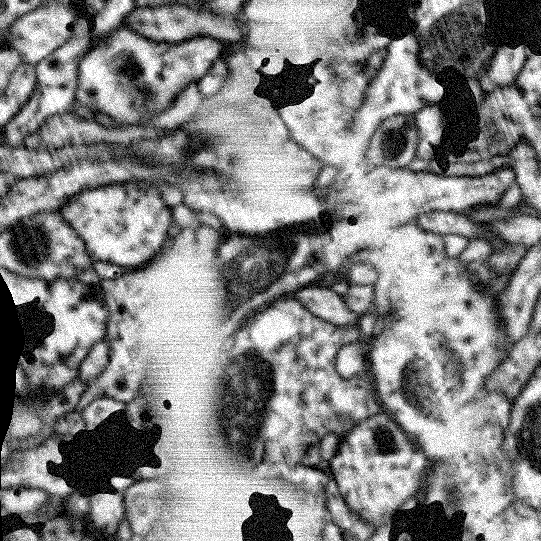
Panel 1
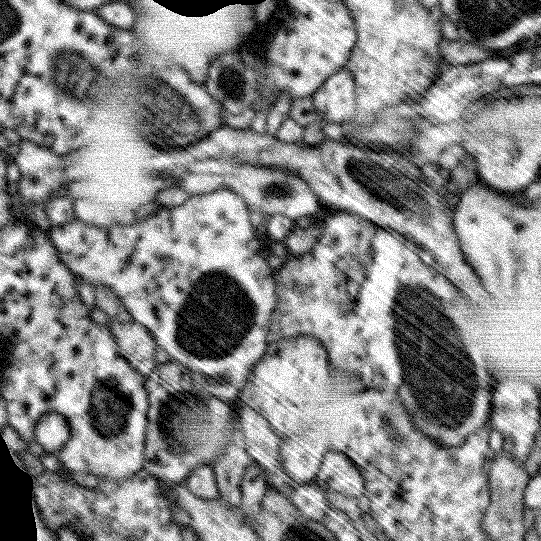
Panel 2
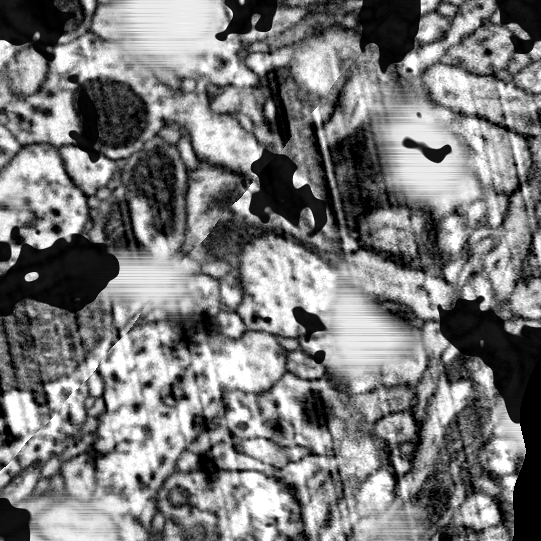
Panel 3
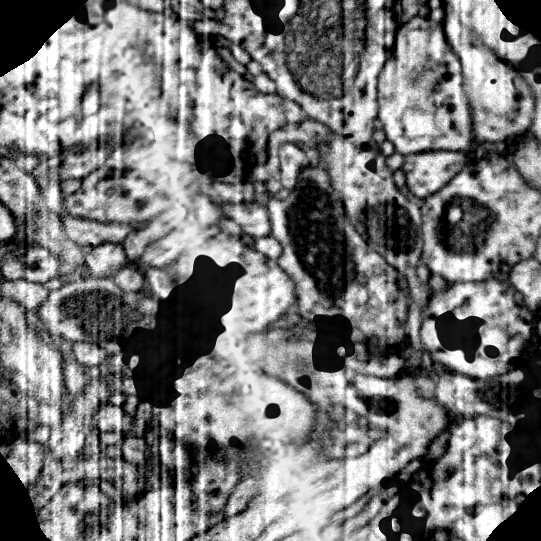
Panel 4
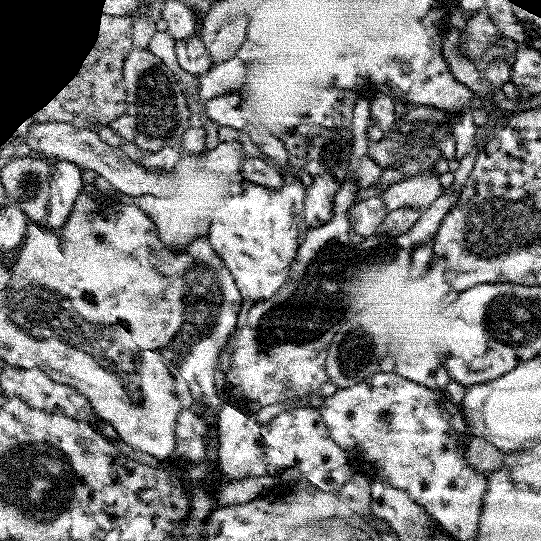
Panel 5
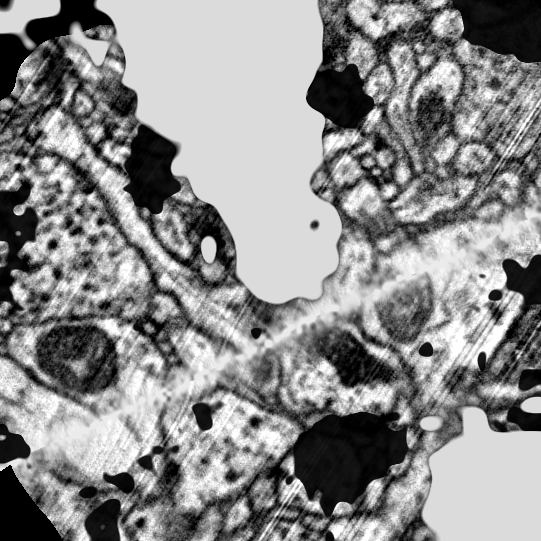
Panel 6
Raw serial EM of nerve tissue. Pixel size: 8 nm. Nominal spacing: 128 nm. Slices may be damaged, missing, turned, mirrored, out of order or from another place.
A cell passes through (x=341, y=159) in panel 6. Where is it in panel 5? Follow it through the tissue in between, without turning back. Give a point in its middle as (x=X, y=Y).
(x=225, y=158)

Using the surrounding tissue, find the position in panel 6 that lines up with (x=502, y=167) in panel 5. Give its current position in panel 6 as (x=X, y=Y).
(x=86, y=206)

